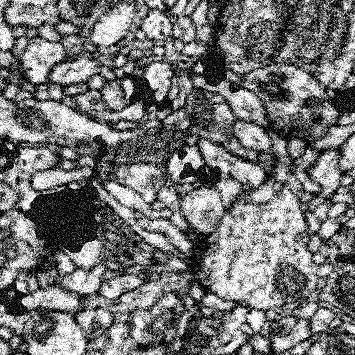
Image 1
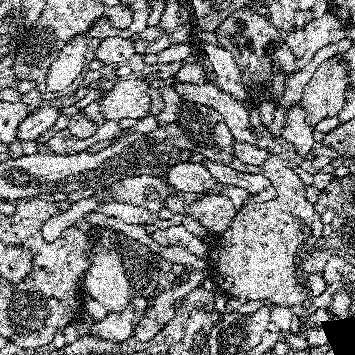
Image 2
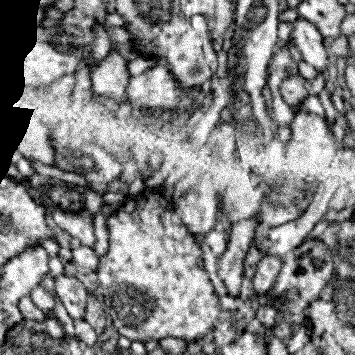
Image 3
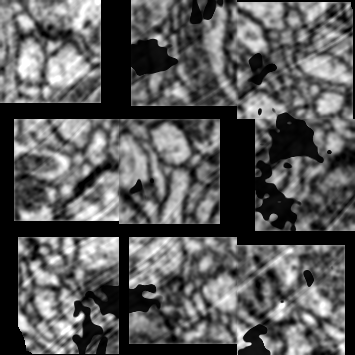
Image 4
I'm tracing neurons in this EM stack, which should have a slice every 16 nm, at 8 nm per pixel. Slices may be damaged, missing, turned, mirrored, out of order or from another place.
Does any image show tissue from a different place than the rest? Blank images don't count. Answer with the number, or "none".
none

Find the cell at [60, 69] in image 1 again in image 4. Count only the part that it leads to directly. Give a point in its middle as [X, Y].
[245, 31]

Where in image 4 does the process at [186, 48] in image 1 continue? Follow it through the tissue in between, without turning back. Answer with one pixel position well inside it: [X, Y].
[335, 144]

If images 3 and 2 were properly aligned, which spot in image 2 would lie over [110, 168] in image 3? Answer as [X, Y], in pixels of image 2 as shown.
[198, 315]

